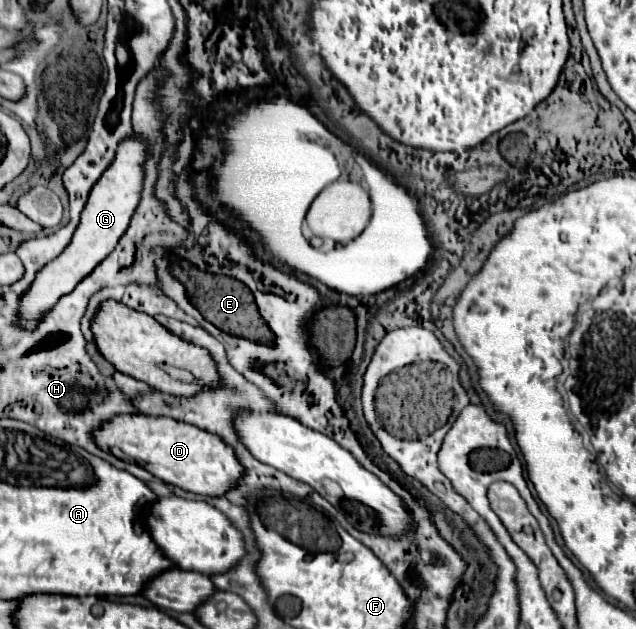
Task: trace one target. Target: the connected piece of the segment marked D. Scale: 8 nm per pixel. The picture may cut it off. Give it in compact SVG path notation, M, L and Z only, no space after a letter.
M122 414L112 418L112 422L104 422L104 426L96 430L96 446L110 454L116 452L118 458L138 464L166 484L200 496L222 496L236 486L244 470L234 450L216 434L208 434L186 422L148 414Z

